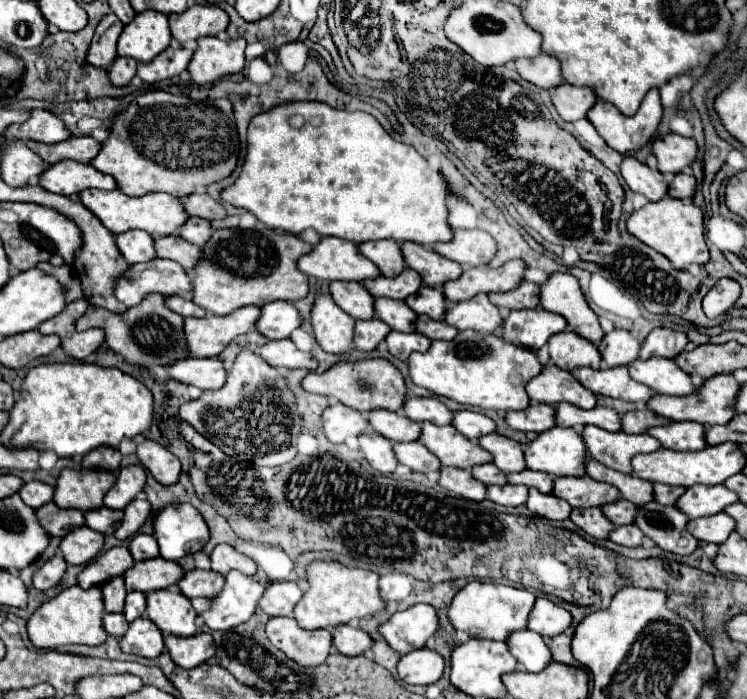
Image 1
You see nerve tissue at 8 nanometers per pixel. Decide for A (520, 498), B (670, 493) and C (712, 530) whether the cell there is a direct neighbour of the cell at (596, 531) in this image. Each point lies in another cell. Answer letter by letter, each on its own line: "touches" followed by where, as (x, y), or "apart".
A: apart
B: apart
C: apart

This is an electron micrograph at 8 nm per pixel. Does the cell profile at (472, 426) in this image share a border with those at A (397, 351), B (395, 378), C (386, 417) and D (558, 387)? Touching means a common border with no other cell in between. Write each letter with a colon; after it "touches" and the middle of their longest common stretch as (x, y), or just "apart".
A: apart
B: apart
C: apart
D: apart

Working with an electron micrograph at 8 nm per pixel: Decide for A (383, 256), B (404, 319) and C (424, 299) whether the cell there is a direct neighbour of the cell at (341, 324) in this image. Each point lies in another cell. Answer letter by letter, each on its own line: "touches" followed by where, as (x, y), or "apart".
A: apart
B: apart
C: apart

